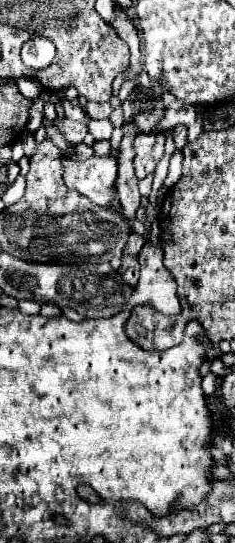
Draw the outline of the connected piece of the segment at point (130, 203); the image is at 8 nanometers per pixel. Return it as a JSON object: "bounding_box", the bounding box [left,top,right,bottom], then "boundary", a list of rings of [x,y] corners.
{"bounding_box":[117,124,141,220],"boundary":[[[123,124],[123,142],[119,148],[119,176],[117,176],[117,190],[119,190],[119,202],[123,208],[123,216],[127,220],[137,218],[137,210],[141,206],[141,194],[137,188],[137,176],[133,172],[133,138],[139,134],[135,126]]]}

